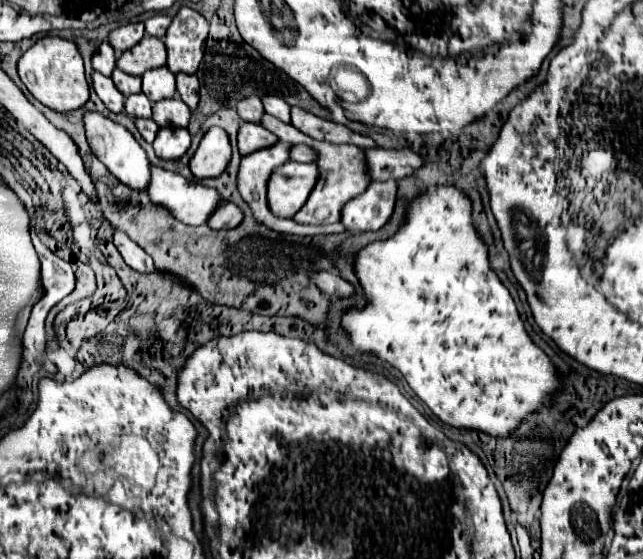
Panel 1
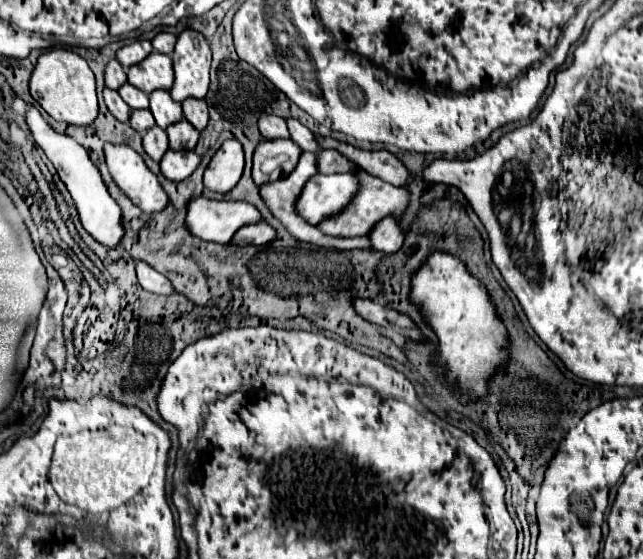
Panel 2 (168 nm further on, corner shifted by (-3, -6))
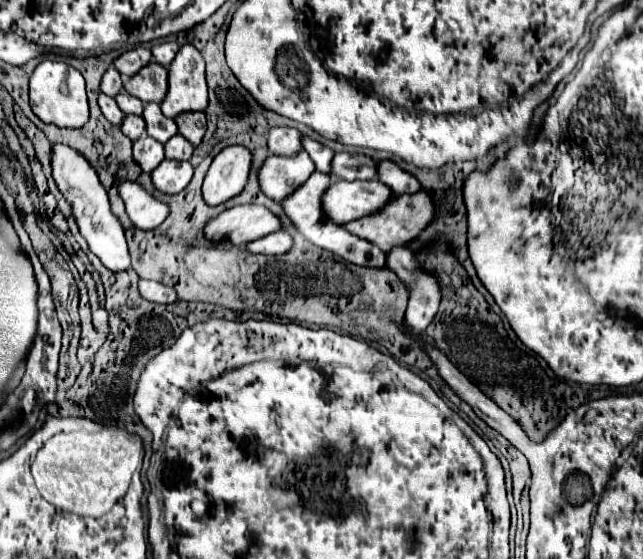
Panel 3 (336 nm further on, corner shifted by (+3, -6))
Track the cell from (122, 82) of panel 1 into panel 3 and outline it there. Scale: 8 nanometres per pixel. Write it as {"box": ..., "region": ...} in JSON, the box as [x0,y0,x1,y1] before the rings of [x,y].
{"box":[115,92,143,116],"region":[[[123,92],[115,100],[117,100],[117,106],[121,108],[121,112],[125,112],[125,114],[137,114],[137,116],[143,114],[143,102],[141,100],[137,100],[137,98],[129,96],[129,94],[123,94]]]}

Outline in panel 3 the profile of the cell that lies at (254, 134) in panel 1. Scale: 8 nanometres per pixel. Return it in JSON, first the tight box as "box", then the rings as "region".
{"box":[259,152,315,202],"region":[[[301,152],[295,158],[271,156],[259,170],[261,190],[281,202],[285,196],[291,196],[295,188],[299,188],[311,174],[315,172],[315,164],[307,152]]]}

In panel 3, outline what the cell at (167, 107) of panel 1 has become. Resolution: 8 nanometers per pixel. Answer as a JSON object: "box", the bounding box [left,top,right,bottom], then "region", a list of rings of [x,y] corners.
{"box":[165,136,193,160],"region":[[[173,136],[165,144],[165,158],[169,160],[189,160],[193,154],[193,146],[183,138],[183,136]]]}

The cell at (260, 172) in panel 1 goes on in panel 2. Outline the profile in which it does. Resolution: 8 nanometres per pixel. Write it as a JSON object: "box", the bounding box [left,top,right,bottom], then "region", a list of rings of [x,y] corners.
{"box":[259,152,369,250],"region":[[[303,152],[303,156],[299,156],[299,164],[295,166],[295,172],[291,172],[291,176],[285,176],[283,180],[277,180],[275,184],[261,184],[259,186],[259,194],[263,198],[263,202],[267,204],[267,208],[271,210],[271,214],[287,228],[287,232],[301,240],[301,242],[309,242],[315,246],[325,246],[325,248],[339,248],[339,250],[353,250],[353,248],[369,248],[369,238],[367,236],[355,236],[355,238],[335,238],[335,236],[327,236],[323,232],[319,232],[315,226],[307,224],[303,218],[299,218],[293,210],[293,204],[299,196],[299,192],[303,190],[305,182],[317,174],[317,164],[315,164],[315,154],[313,152]]]}

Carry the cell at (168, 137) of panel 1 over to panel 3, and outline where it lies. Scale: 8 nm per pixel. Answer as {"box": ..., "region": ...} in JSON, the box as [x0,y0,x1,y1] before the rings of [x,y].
{"box":[153,160,193,194],"region":[[[163,160],[153,170],[153,186],[163,194],[179,194],[193,176],[193,166],[189,162],[173,162]]]}

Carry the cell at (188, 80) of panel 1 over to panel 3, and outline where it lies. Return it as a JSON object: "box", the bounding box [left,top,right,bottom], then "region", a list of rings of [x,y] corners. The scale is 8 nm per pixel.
{"box":[175,112,205,146],"region":[[[181,112],[175,118],[179,134],[189,140],[193,146],[199,146],[205,136],[205,114],[203,112]]]}

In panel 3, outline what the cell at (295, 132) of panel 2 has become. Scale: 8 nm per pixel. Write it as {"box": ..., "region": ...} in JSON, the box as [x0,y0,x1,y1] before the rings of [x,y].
{"box":[303,136,335,174],"region":[[[305,136],[305,140],[303,140],[303,144],[305,144],[307,154],[309,154],[311,160],[315,162],[317,170],[319,170],[319,172],[325,172],[325,174],[331,174],[331,160],[333,160],[335,152],[333,152],[331,148],[327,148],[327,146],[323,146],[323,144],[319,144],[319,142],[307,138],[307,136]]]}

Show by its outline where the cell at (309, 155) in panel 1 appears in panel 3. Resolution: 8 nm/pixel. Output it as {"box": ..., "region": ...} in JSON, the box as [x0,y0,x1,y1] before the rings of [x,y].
{"box":[333,154,377,180],"region":[[[335,154],[333,176],[341,180],[373,180],[377,178],[377,162],[363,154]]]}

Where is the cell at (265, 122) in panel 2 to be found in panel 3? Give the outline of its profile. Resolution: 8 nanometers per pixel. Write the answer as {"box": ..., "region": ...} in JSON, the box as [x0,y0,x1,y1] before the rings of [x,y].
{"box":[269,128,303,156],"region":[[[273,128],[269,132],[269,152],[275,156],[297,156],[303,150],[303,134],[297,128]]]}

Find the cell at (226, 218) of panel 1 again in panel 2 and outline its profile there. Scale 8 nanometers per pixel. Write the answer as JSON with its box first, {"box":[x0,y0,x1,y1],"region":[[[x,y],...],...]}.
{"box":[231,222,275,246],"region":[[[259,222],[259,224],[247,224],[247,228],[239,228],[239,232],[235,232],[235,236],[231,238],[231,244],[263,246],[269,244],[273,238],[275,238],[275,230],[267,222]]]}

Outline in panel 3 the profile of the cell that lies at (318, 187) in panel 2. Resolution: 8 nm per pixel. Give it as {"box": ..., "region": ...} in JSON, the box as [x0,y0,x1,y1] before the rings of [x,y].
{"box":[323,178,393,224],"region":[[[333,178],[333,184],[323,198],[323,210],[333,222],[347,224],[361,216],[371,216],[389,200],[389,196],[393,196],[391,188],[379,180],[347,182]]]}

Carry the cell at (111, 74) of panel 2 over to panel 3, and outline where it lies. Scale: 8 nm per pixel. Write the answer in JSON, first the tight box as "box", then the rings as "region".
{"box":[101,66,123,96],"region":[[[109,66],[109,70],[103,74],[103,80],[101,80],[101,92],[107,96],[117,96],[121,90],[123,90],[121,74],[113,66]]]}

